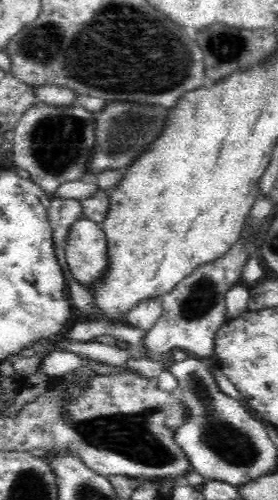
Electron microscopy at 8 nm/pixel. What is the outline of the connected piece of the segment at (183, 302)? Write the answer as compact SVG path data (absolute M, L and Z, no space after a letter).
M254 236L245 246L239 239L222 257L211 261L208 265L200 265L188 275L188 278L180 281L172 293L166 293L161 297L162 315L142 339L142 344L146 348L144 358L168 364L169 351L172 349L184 350L192 357L204 360L214 355L216 335L228 321L226 292L235 285L235 282L241 281L248 257L257 255L255 247Z

